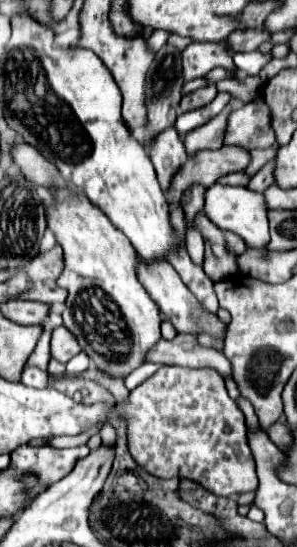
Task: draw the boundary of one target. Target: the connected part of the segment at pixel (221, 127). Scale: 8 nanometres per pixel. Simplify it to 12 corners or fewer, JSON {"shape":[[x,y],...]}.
{"shape":[[231,103],[219,117],[185,135],[189,156],[223,145]]}

